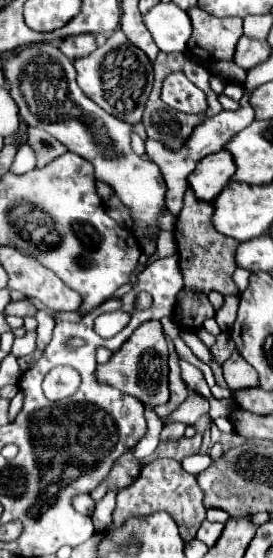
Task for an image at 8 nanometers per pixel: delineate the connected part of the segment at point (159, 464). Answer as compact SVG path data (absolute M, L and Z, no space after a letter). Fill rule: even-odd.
M157 459L141 469L137 475L137 481L133 485L127 485L117 495L117 507L113 511L113 523L121 525L125 517L149 517L149 513L155 511L167 511L173 521L181 527L183 541L195 539L195 533L205 519L205 507L203 507L203 493L197 485L197 479L187 473L179 461L175 459Z

